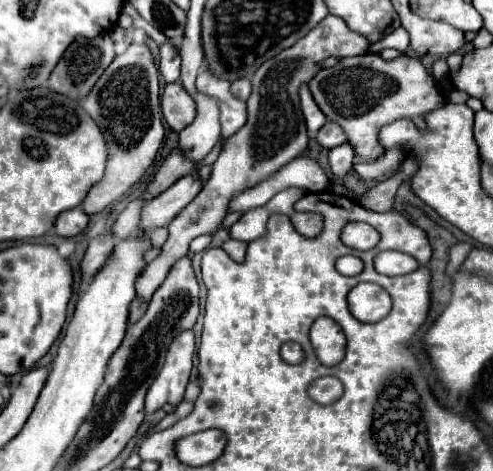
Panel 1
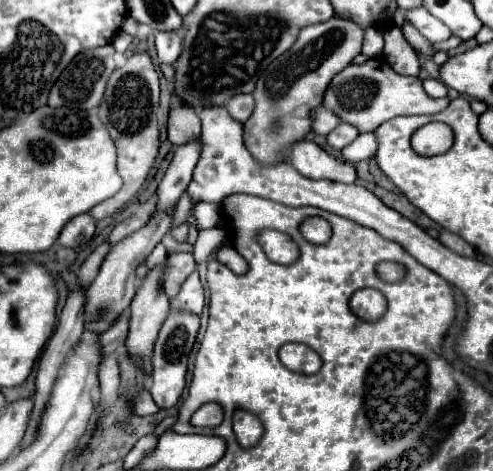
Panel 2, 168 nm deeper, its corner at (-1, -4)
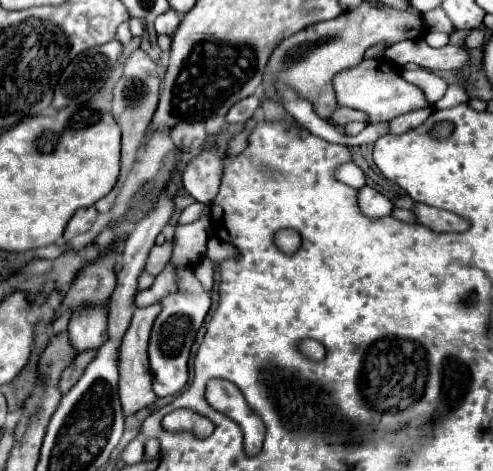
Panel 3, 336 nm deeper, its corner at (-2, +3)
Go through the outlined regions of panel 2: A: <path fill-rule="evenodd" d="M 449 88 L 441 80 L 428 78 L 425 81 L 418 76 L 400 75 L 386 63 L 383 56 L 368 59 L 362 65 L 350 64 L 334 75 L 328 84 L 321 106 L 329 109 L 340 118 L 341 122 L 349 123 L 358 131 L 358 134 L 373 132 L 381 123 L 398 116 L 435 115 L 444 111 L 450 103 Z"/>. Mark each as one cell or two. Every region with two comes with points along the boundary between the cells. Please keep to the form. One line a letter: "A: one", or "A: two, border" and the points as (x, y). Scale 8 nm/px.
A: two, border (423, 81), (423, 88), (432, 97), (447, 97)

